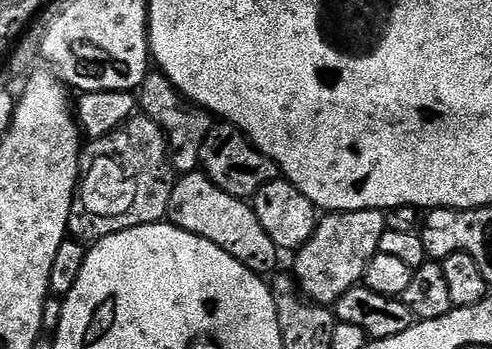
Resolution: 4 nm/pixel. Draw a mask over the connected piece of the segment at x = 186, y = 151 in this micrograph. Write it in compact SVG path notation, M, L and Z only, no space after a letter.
M158 70L148 71L143 87L138 89L137 104L142 115L148 116L162 128L163 135L167 138L172 169L179 174L196 171L201 164L201 146L205 146L205 138L209 138L213 123L212 113L191 103L177 90L177 86L173 86L173 82L169 82L167 75Z

